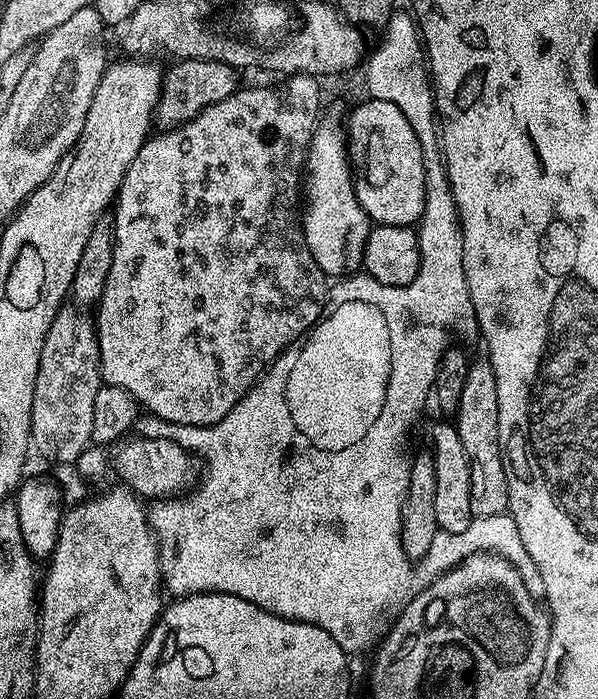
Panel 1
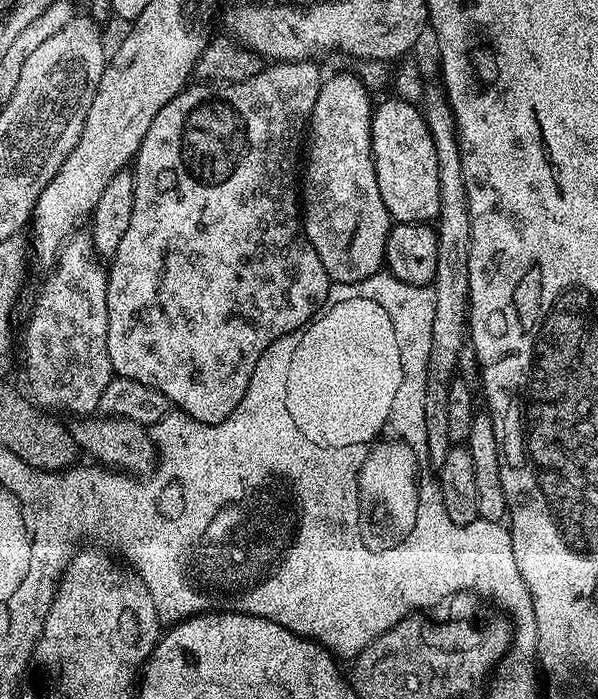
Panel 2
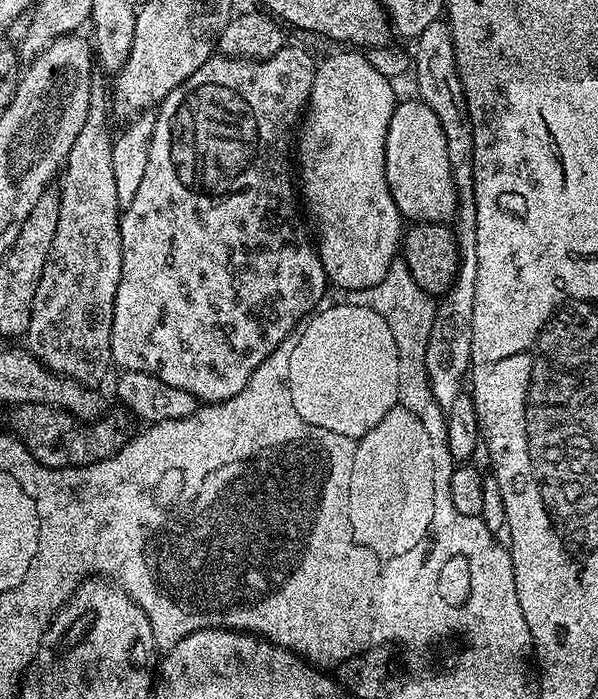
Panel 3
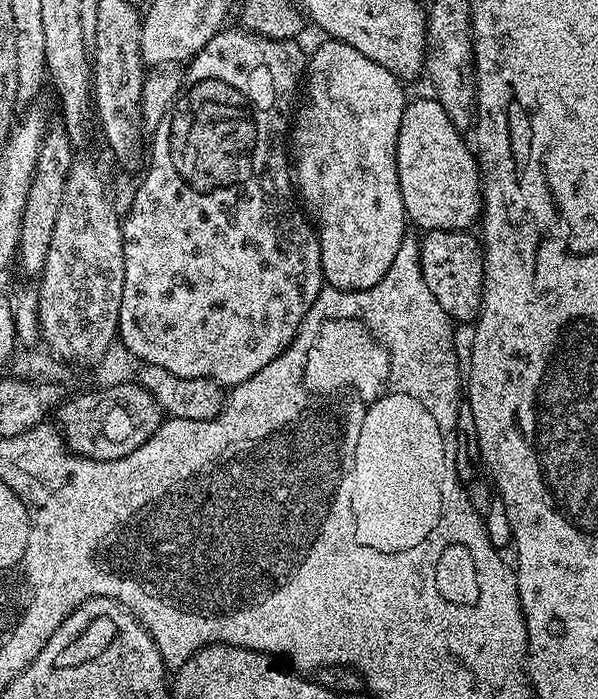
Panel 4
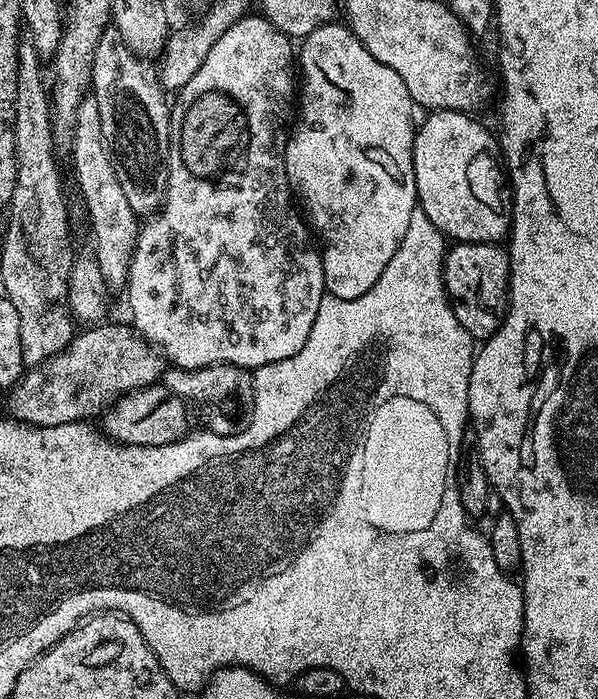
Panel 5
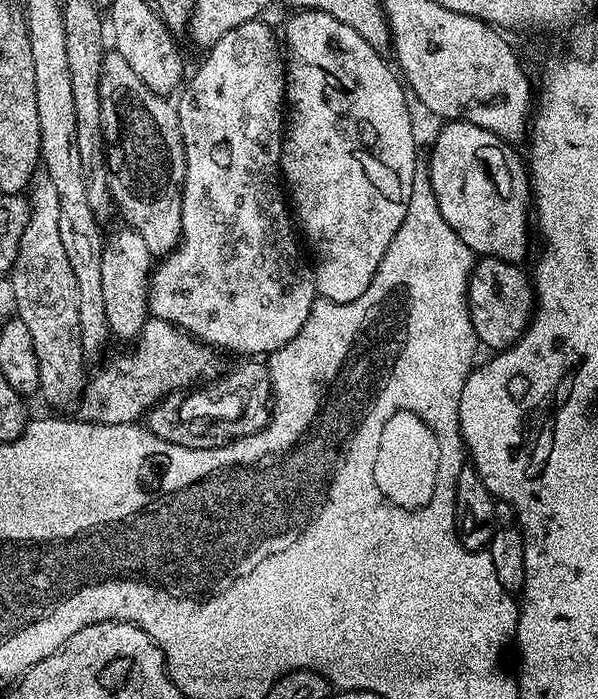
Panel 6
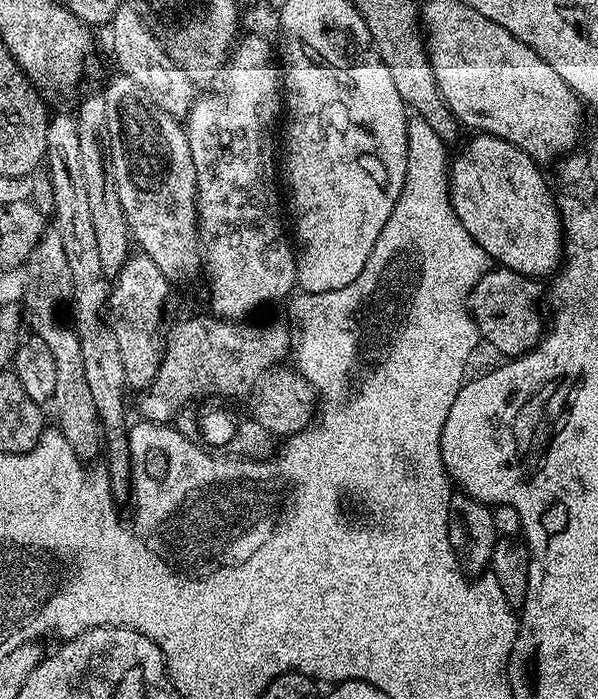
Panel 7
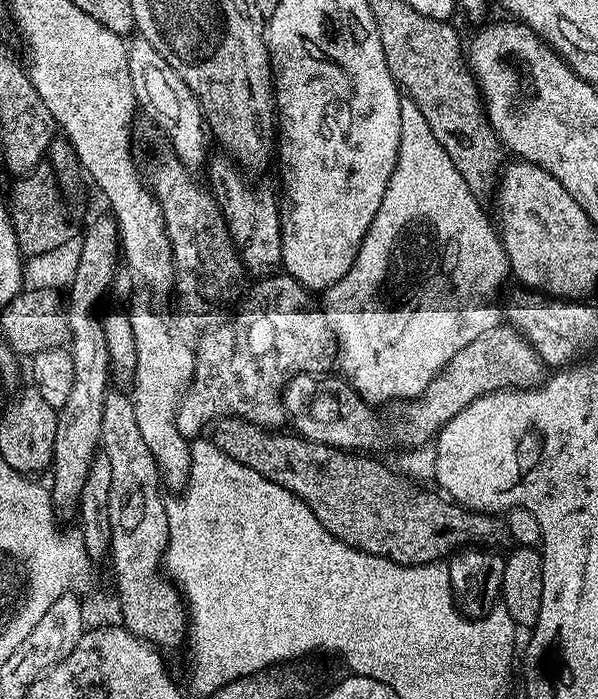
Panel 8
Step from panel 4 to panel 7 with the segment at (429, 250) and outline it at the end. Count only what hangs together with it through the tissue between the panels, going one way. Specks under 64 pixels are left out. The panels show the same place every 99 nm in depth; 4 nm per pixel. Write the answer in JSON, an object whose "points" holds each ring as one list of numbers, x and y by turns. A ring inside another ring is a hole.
{"points":[[496,266,485,272,483,278,472,287,470,307,472,317,476,319,476,328,485,341,489,340,504,355,501,357,525,356,529,350,536,347,543,339,544,325,542,326,542,316,540,314,541,284,543,283,539,279,523,276,520,272,515,272,503,266]]}

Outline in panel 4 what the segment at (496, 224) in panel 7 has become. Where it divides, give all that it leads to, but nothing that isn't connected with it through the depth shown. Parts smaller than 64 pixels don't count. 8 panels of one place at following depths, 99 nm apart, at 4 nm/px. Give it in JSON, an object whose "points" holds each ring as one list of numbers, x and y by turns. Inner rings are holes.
{"points":[[435,98,416,100,405,103,402,122,398,130,396,143,396,165,398,166,398,180,402,190,404,214,418,227,424,228,425,233,434,230,454,230,463,232,471,229,472,223,479,221,484,206,484,194,480,178,480,165,475,151,463,140,461,129,456,128,454,122,446,114,446,110]]}

